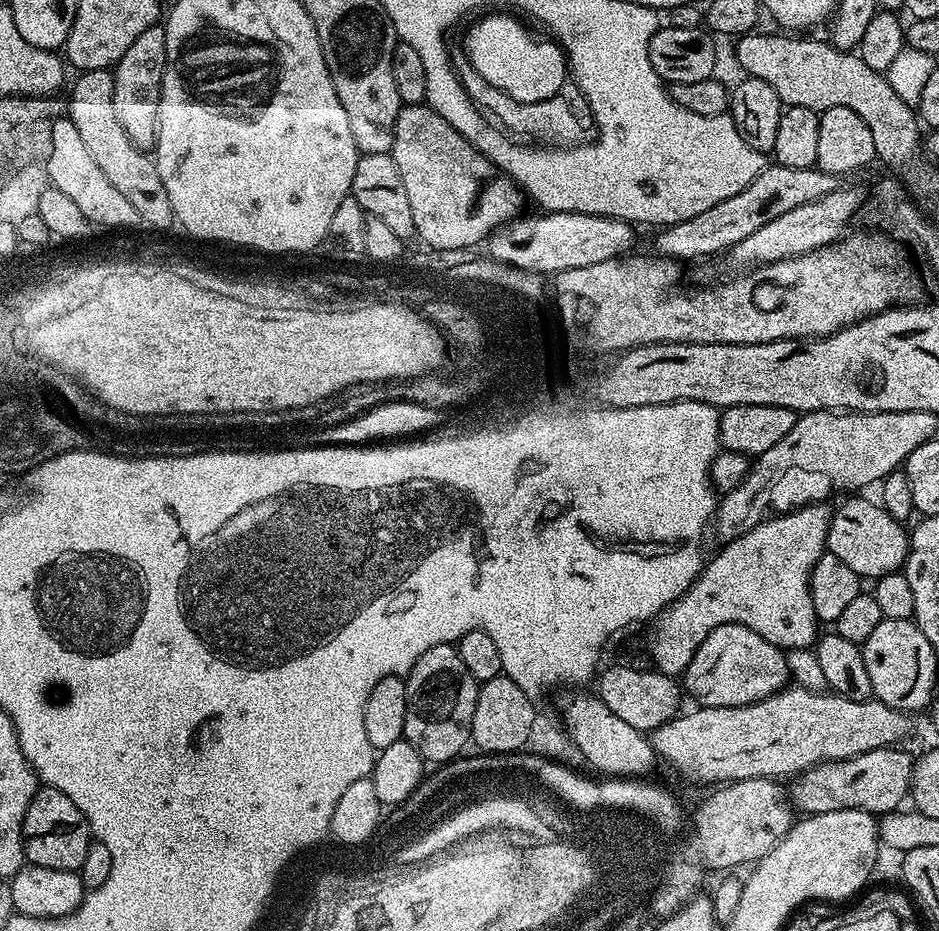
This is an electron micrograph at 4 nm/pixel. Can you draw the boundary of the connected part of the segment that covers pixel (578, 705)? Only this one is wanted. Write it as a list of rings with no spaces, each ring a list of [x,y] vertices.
[[[599,695],[580,696],[572,700],[564,708],[563,727],[570,738],[578,744],[585,754],[585,765],[593,766],[608,778],[644,778],[656,764],[658,752],[652,749],[649,737],[629,726],[618,718],[618,714],[610,714],[607,706],[601,702]]]

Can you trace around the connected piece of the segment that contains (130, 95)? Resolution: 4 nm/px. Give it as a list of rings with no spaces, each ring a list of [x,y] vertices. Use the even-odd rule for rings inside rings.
[[[159,23],[152,24],[122,54],[122,58],[114,65],[112,81],[114,82],[114,114],[122,130],[126,130],[126,138],[134,142],[141,150],[152,150],[156,147],[156,131],[158,130],[158,102],[164,77],[166,62],[166,34]]]

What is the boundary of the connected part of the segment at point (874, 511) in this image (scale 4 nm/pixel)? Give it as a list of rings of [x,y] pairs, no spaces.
[[[848,498],[844,505],[838,507],[832,513],[832,521],[828,527],[828,543],[827,551],[834,554],[834,558],[842,558],[842,562],[846,562],[846,566],[850,566],[850,570],[854,570],[854,574],[858,574],[862,578],[879,578],[890,574],[891,572],[899,572],[903,569],[904,559],[908,556],[909,533],[906,531],[905,525],[899,520],[890,518],[890,514],[886,509],[881,508],[879,503],[868,500],[852,500],[856,498]]]

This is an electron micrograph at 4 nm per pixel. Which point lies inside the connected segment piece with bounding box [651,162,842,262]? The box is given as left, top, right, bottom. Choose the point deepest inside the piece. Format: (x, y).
(776, 189)

